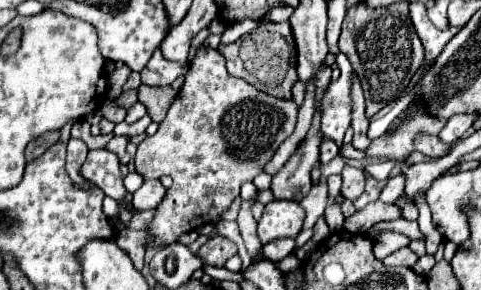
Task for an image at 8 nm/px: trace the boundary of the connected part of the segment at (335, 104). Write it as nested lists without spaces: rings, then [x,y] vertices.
[[[343,52],[337,54],[337,66],[341,70],[341,76],[337,82],[331,82],[325,98],[321,102],[321,130],[327,138],[333,138],[339,144],[339,150],[343,145],[343,134],[349,128],[351,122],[351,98],[349,98],[349,86],[351,86],[351,64]]]

